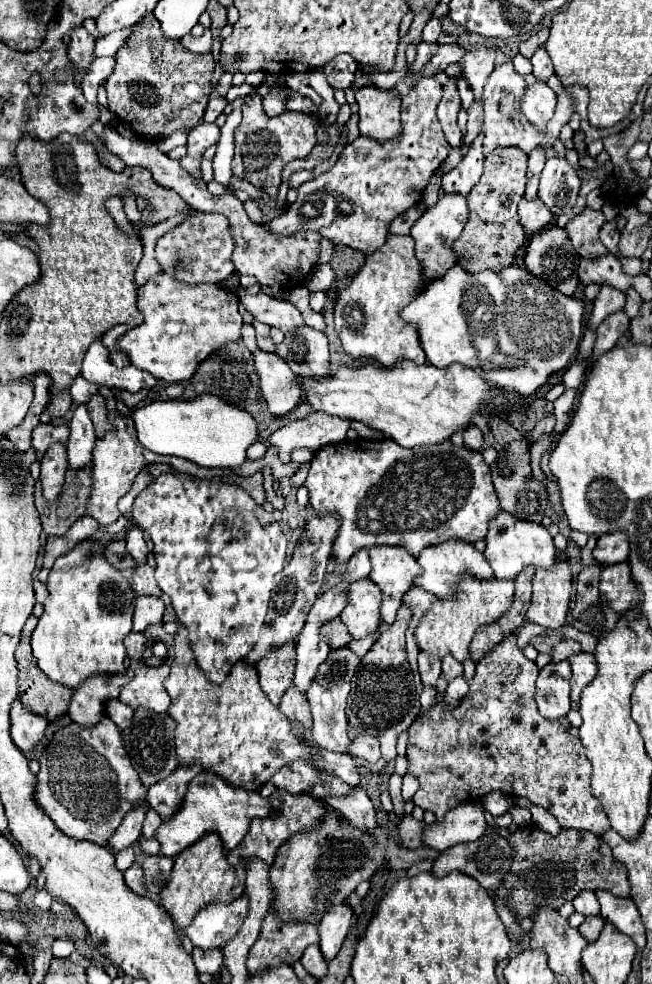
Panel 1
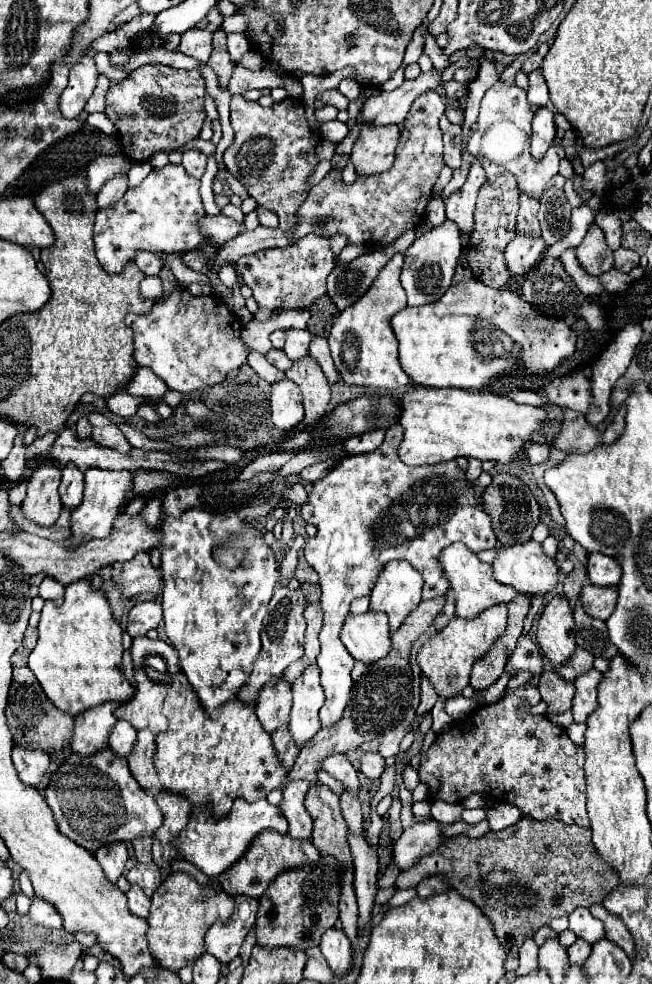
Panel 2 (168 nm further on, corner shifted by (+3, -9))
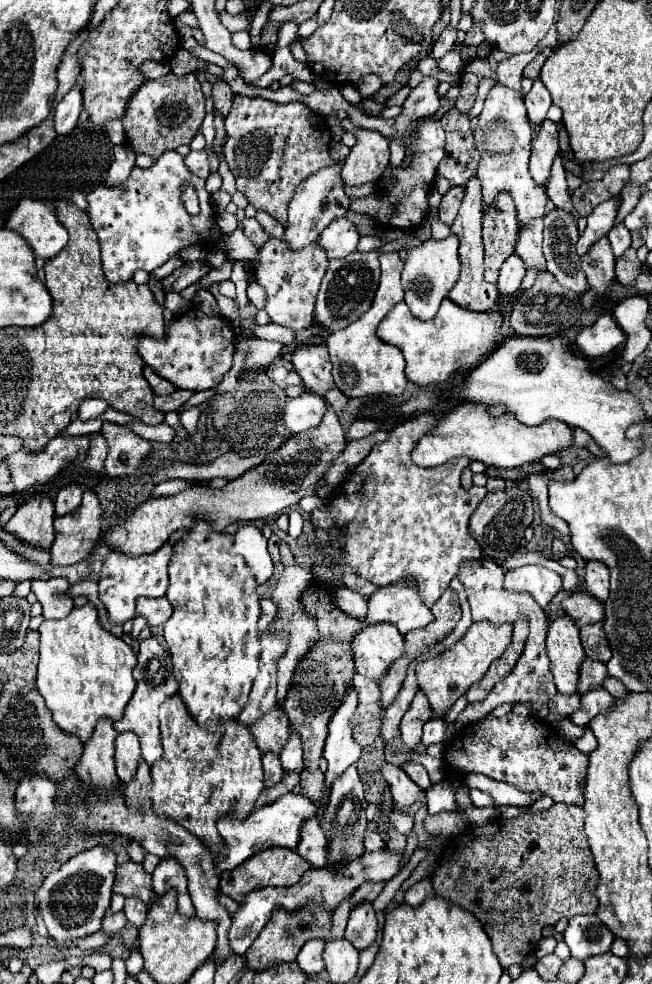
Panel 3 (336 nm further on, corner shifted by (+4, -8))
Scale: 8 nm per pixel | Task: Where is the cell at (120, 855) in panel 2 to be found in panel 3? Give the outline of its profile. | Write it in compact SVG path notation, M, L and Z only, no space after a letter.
M92 847L70 857L60 869L52 871L34 893L34 905L58 945L88 937L102 929L102 919L110 907L112 883L116 875L116 855L108 847Z

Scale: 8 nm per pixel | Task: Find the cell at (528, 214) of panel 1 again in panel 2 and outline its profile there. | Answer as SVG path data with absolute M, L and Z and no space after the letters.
M515 234L515 238L507 244L505 248L505 260L509 266L509 272L513 276L527 274L543 256L545 252L545 242L541 236L531 236L531 234Z

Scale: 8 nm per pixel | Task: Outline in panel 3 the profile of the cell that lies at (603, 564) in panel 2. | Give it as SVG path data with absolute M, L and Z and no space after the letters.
M588 561L586 563L586 577L584 577L584 585L586 591L596 597L598 601L606 601L608 599L608 581L610 581L610 571L606 571L604 563L598 561Z

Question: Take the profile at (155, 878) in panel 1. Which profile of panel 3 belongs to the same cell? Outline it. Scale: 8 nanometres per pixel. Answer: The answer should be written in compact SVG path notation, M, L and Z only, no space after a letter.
M126 861L116 867L116 879L114 879L112 891L120 893L124 897L134 895L134 897L140 897L144 903L150 903L152 881L142 865L138 865L134 861Z

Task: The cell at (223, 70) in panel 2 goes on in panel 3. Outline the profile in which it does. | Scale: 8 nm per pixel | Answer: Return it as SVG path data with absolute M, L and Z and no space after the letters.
M220 81L220 83L216 83L216 85L212 87L212 99L214 99L214 109L216 109L222 117L226 117L226 115L230 113L230 107L232 107L234 93L230 91L230 87L228 87L224 81Z

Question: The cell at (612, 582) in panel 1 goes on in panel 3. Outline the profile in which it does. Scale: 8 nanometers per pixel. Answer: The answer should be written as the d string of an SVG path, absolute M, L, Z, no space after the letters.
M586 591L568 595L562 601L562 609L566 615L570 615L570 619L574 619L574 623L578 623L578 627L598 623L604 619L604 605L598 603L598 599L594 599Z

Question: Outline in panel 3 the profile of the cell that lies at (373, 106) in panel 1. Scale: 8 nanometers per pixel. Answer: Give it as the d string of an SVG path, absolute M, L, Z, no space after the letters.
M358 131L358 143L342 165L344 185L376 183L388 167L388 141L378 131Z

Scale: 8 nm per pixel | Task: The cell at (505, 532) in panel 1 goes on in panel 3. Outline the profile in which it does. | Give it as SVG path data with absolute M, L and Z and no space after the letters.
M524 565L520 569L506 571L504 587L516 593L528 593L540 607L546 607L556 593L562 591L562 577L556 571L540 565Z

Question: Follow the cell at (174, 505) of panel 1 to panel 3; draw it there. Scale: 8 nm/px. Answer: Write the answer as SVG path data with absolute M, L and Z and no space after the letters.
M198 521L196 527L176 543L176 553L170 561L170 587L168 601L174 609L172 617L164 625L164 637L172 657L172 673L180 683L178 695L186 703L188 713L200 727L210 727L218 731L228 719L240 715L242 707L248 703L248 693L252 689L254 677L258 673L260 641L256 623L260 619L260 597L256 593L254 577L240 555L230 553L232 537L216 535L206 521Z

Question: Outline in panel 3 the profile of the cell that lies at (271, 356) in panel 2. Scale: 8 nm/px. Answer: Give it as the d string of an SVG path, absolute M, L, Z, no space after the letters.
M286 359L274 361L274 365L266 371L266 375L268 375L276 385L280 385L282 389L288 387L288 385L300 385L300 383L302 383L300 375L294 371L294 365L292 365L290 361L286 361Z

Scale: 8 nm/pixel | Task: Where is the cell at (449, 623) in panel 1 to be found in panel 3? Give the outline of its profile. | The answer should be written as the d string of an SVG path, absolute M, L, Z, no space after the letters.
M472 623L464 639L460 639L454 647L444 651L440 657L428 659L416 665L416 679L420 689L426 693L428 703L434 711L434 717L444 717L450 707L460 699L474 683L478 683L488 667L506 651L512 639L512 625L504 623L502 627L494 627L492 623Z

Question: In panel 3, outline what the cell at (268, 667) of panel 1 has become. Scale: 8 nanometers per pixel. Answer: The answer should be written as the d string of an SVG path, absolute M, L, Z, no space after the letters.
M276 705L270 715L264 715L258 723L254 723L254 727L250 727L250 733L260 753L278 755L290 737L290 727L286 723L286 715L282 715L282 707Z

